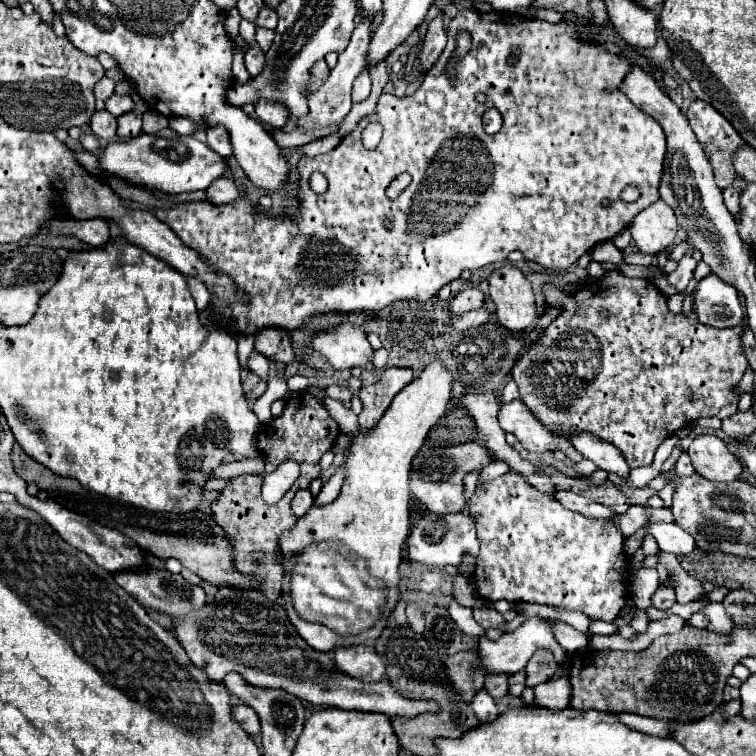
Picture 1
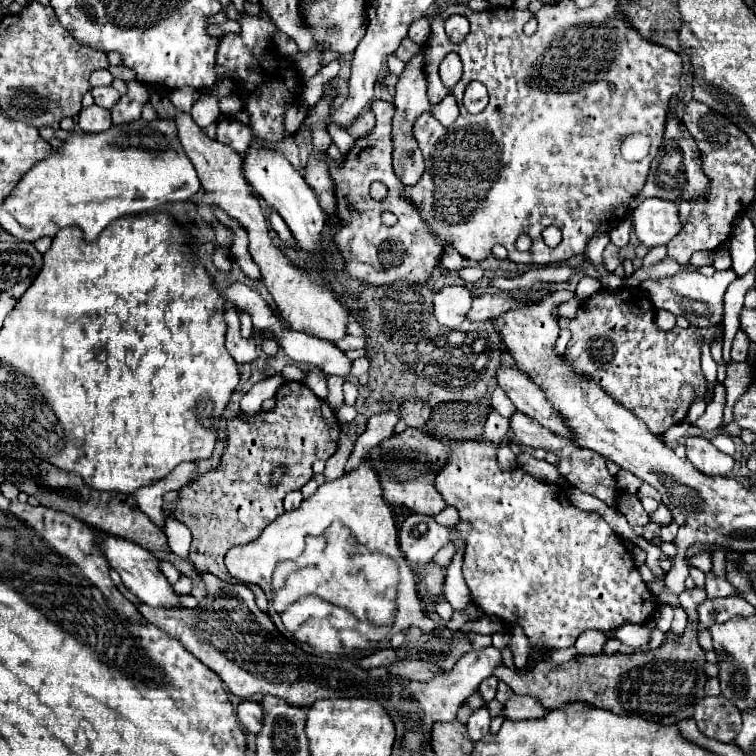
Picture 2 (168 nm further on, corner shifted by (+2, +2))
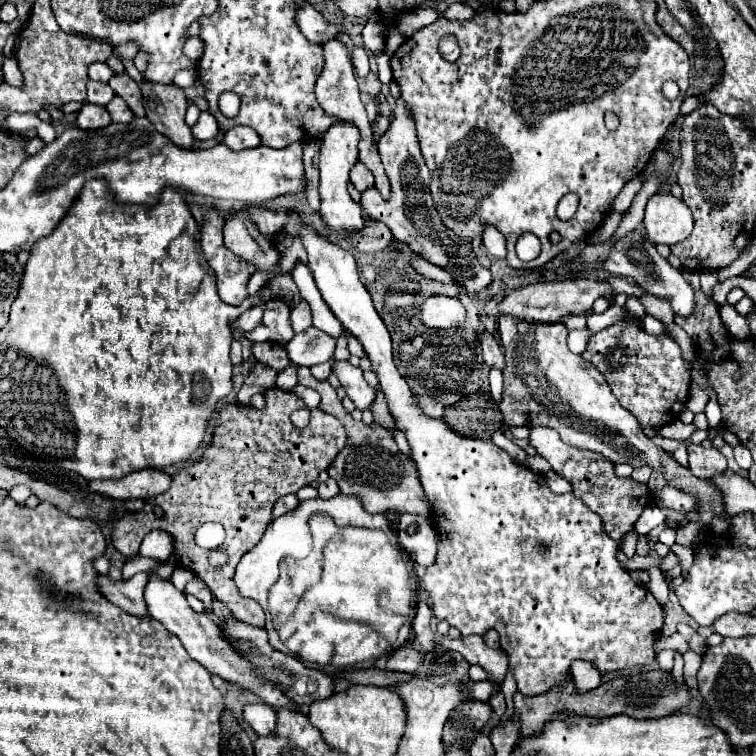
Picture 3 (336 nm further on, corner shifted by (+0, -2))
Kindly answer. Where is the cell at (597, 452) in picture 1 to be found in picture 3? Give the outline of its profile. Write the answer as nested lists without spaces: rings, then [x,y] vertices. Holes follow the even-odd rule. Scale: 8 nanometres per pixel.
[[[483,333],[481,335],[481,351],[483,351],[483,359],[487,365],[497,367],[497,369],[505,369],[505,355],[501,351],[501,347],[497,345],[495,337],[491,333]]]

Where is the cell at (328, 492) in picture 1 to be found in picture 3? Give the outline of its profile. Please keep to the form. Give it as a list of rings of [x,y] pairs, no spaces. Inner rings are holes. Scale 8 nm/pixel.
[[[425,395],[417,397],[417,407],[421,407],[423,413],[429,415],[429,417],[443,417],[443,409],[445,409],[443,403],[439,403],[431,397],[425,397]]]

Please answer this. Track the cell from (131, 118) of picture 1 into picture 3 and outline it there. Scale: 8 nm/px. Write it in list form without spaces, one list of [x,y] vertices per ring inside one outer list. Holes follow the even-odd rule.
[[[113,97],[113,101],[107,105],[107,111],[115,123],[129,123],[135,117],[133,111],[125,105],[125,101],[121,97]]]

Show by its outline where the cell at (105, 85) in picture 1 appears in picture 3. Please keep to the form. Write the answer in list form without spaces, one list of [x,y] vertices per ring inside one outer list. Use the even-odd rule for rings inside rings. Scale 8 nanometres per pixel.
[[[93,63],[93,65],[89,67],[89,79],[91,79],[91,81],[109,83],[111,77],[113,77],[113,71],[111,71],[105,63]]]

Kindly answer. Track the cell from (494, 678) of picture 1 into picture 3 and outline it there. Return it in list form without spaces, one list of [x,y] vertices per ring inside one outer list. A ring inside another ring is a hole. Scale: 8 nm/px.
[[[489,679],[471,685],[471,697],[479,699],[479,701],[489,701],[491,695],[493,695],[493,691],[495,691],[495,683],[489,681]]]

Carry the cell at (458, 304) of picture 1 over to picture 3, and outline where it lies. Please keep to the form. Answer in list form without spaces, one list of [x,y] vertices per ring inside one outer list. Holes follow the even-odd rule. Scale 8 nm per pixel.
[[[431,295],[421,305],[421,321],[431,329],[453,329],[465,321],[465,307],[457,297]]]

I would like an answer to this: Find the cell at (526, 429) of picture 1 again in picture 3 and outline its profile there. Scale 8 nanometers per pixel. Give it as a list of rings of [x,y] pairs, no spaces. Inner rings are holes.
[[[531,427],[529,443],[537,449],[537,453],[541,457],[545,457],[551,463],[553,471],[559,477],[565,477],[573,485],[575,497],[579,497],[589,509],[593,509],[593,511],[597,511],[597,515],[601,515],[605,531],[615,541],[621,541],[621,537],[631,529],[631,525],[639,519],[645,505],[649,505],[649,501],[651,501],[651,497],[647,493],[647,485],[635,483],[629,477],[627,479],[617,477],[611,461],[597,457],[597,453],[589,453],[589,451],[583,453],[579,449],[565,445],[561,441],[561,437],[557,437],[557,431],[553,431],[549,427]]]

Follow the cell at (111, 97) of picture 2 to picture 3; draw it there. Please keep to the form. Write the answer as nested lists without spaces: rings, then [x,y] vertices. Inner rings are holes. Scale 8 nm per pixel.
[[[89,81],[89,89],[87,89],[87,101],[89,103],[105,107],[113,97],[115,97],[115,93],[113,93],[113,89],[107,83]]]

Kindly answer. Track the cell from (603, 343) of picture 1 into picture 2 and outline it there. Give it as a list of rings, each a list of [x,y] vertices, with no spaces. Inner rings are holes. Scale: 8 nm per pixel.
[[[623,287],[617,293],[603,289],[595,295],[591,295],[589,301],[585,301],[579,307],[579,313],[575,319],[559,319],[561,327],[567,327],[573,337],[567,345],[567,353],[565,359],[569,365],[573,365],[579,373],[585,373],[589,377],[593,377],[603,389],[607,389],[607,393],[617,399],[617,403],[621,403],[625,409],[633,411],[637,417],[641,417],[649,431],[653,435],[663,435],[671,425],[681,423],[687,415],[687,405],[679,399],[679,389],[681,385],[693,385],[695,391],[705,397],[705,377],[701,371],[701,343],[711,343],[713,339],[721,337],[723,329],[721,327],[711,327],[711,329],[697,329],[697,327],[689,327],[689,329],[679,329],[675,327],[673,331],[661,331],[655,325],[655,309],[647,297],[647,293],[643,293],[641,287],[633,289],[633,287]]]

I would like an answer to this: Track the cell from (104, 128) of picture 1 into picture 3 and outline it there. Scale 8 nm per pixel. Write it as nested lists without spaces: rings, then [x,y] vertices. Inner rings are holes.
[[[85,103],[85,107],[77,113],[77,127],[79,129],[99,129],[111,123],[109,111],[105,107]]]

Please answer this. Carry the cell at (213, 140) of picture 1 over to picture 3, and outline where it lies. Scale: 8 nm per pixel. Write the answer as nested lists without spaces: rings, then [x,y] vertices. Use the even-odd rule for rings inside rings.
[[[239,125],[239,127],[233,127],[233,129],[225,131],[223,143],[229,149],[235,149],[235,151],[239,151],[239,149],[253,149],[253,147],[259,145],[259,137],[257,137],[257,133],[251,127]]]

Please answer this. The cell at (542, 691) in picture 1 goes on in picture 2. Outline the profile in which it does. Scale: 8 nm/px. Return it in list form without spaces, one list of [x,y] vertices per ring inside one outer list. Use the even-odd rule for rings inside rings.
[[[513,695],[501,709],[501,715],[505,719],[525,719],[525,717],[543,717],[547,715],[547,709],[543,709],[537,699],[533,697],[523,697],[523,695]]]

